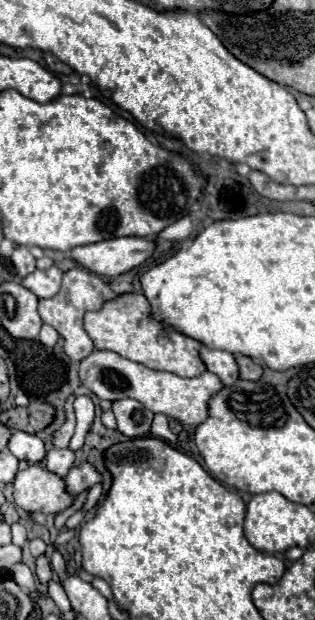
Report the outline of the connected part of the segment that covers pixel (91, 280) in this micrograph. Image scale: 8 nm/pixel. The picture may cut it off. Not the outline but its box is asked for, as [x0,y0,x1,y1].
[38,267,118,363]

